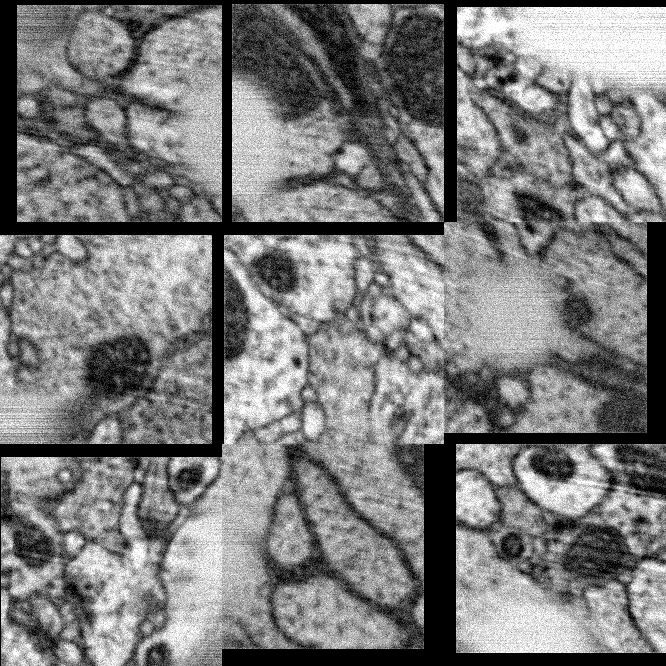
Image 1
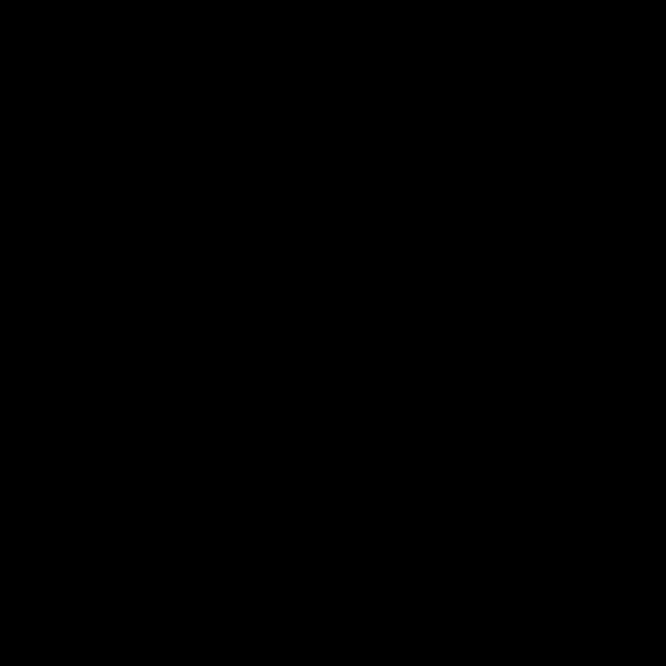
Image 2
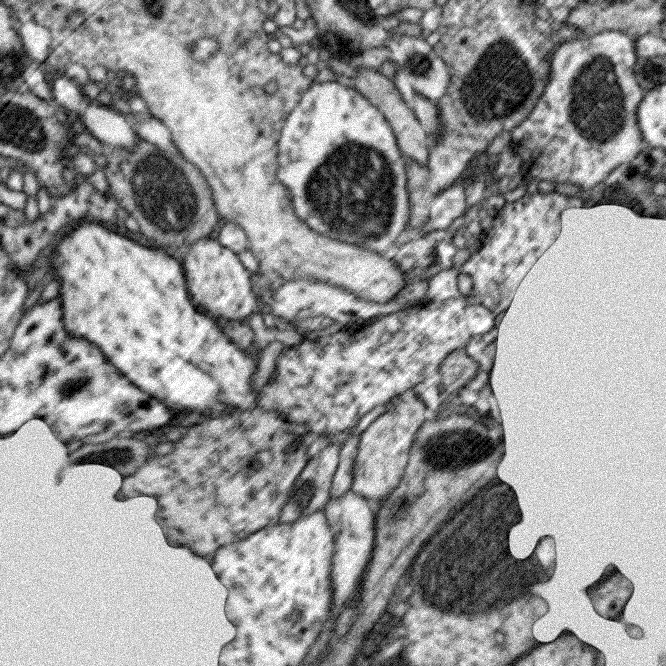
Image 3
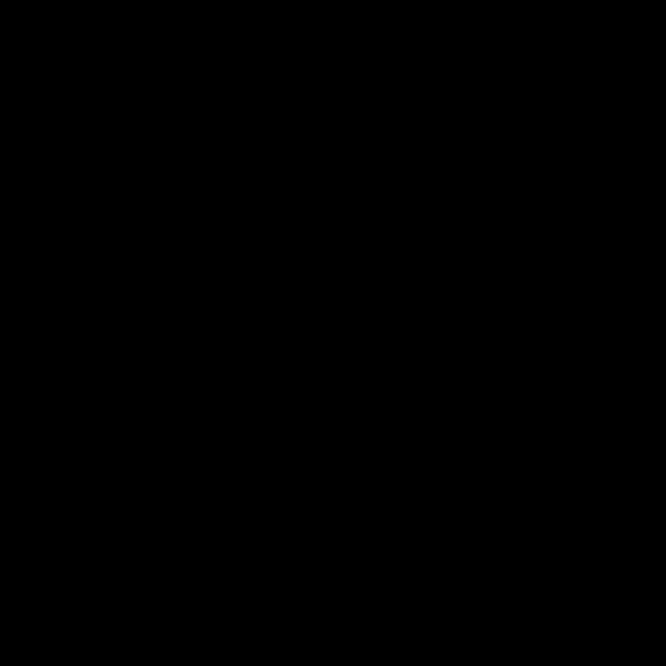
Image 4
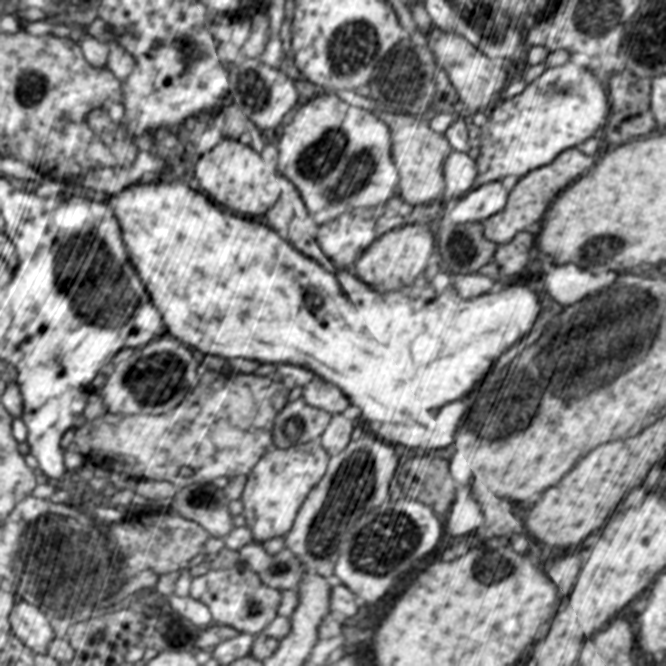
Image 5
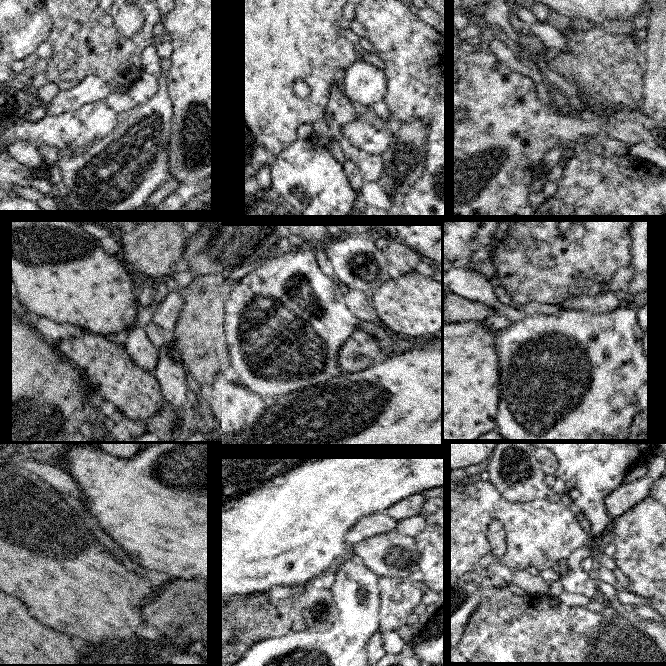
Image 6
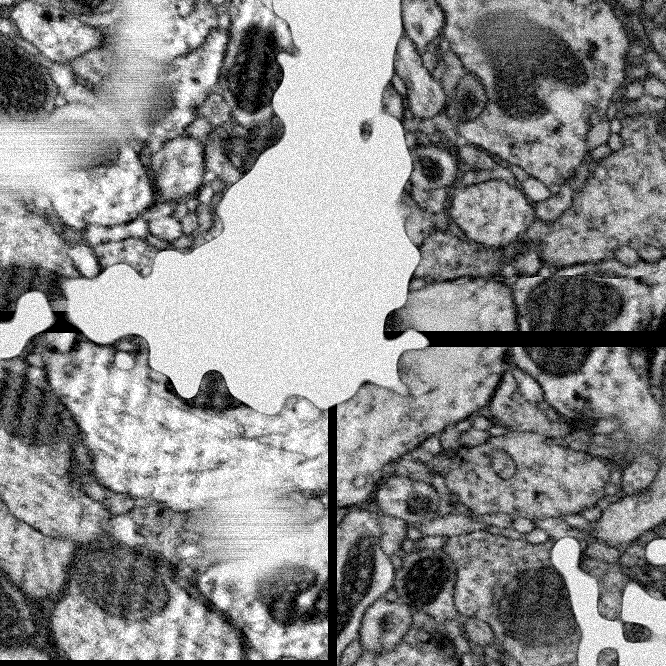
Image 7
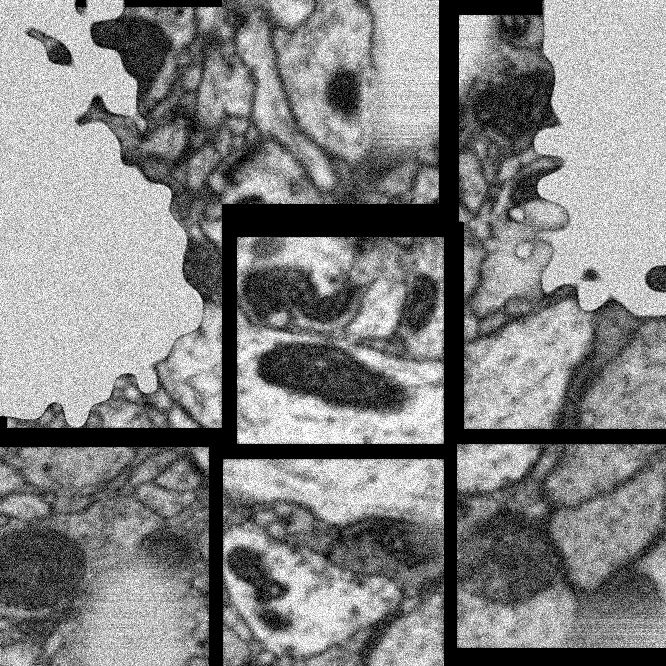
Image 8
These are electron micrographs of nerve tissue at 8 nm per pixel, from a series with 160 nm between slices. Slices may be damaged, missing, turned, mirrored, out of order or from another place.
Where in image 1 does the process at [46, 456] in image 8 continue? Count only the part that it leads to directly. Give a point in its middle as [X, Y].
[68, 212]

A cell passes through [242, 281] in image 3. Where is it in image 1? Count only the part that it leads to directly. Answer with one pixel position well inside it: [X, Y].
[99, 47]

